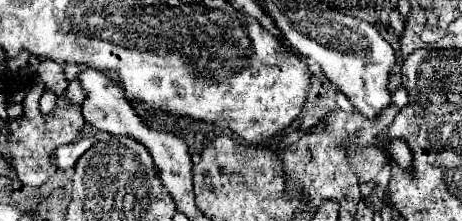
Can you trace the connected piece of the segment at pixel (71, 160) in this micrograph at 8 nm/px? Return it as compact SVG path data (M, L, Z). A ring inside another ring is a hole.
M78 139L74 143L68 143L68 145L62 145L62 147L54 149L54 153L52 153L54 167L56 169L70 169L70 167L74 167L78 157L90 147L90 143L94 145L94 139Z

